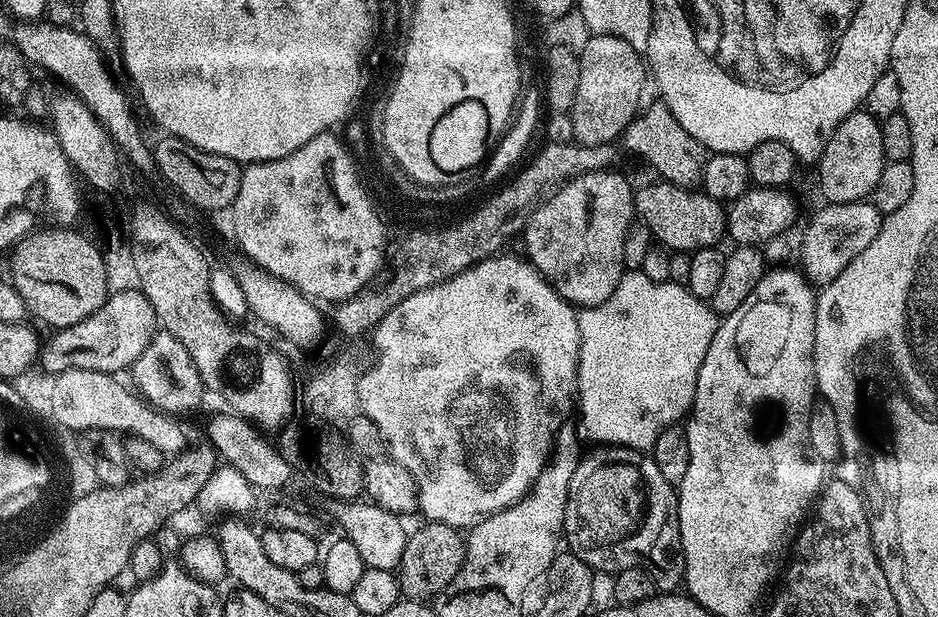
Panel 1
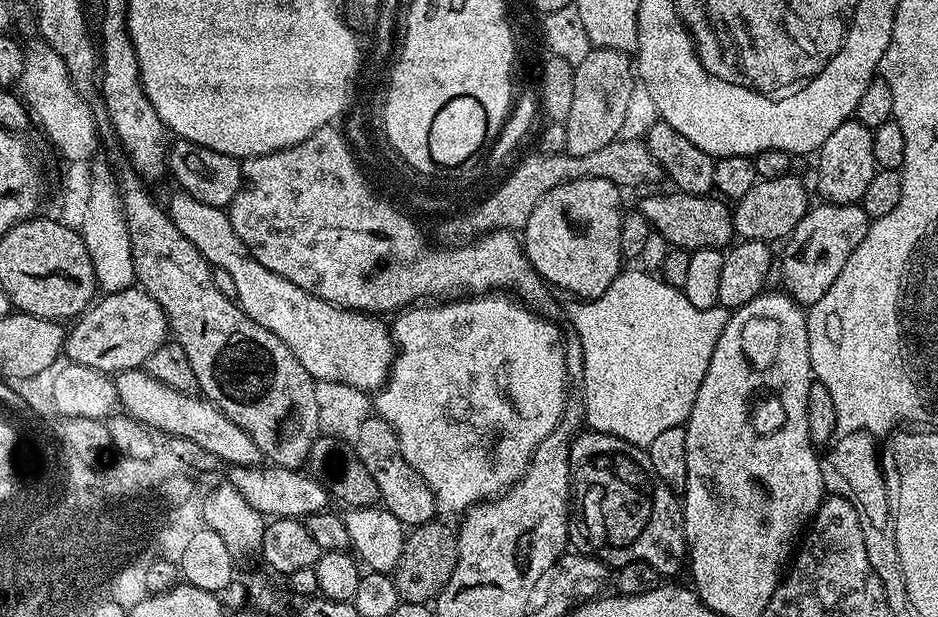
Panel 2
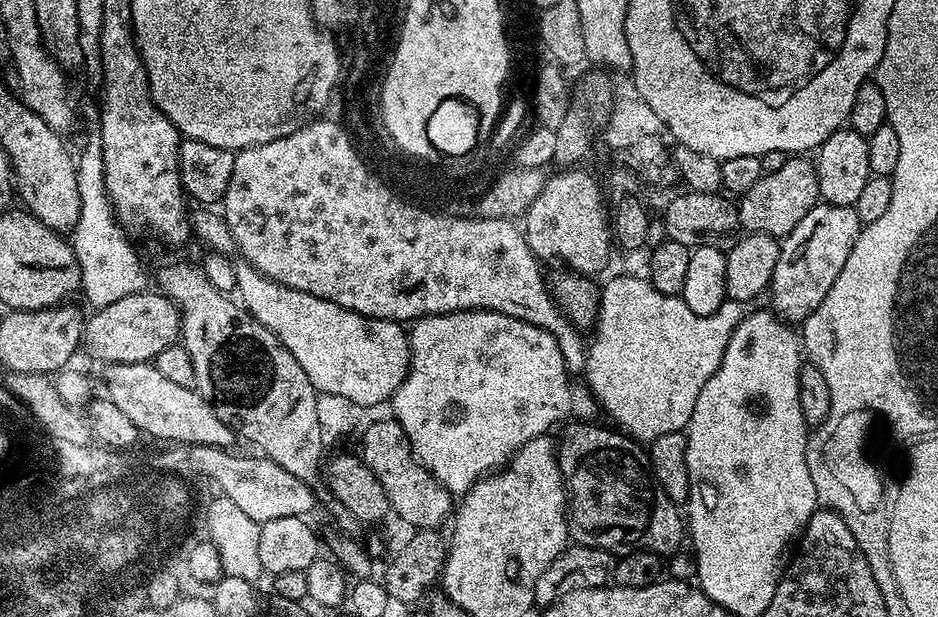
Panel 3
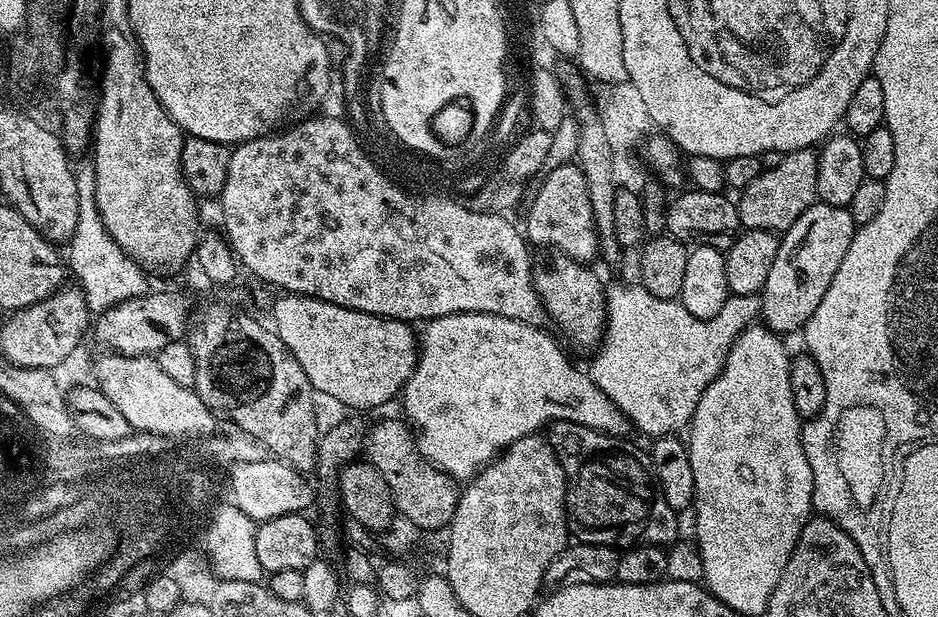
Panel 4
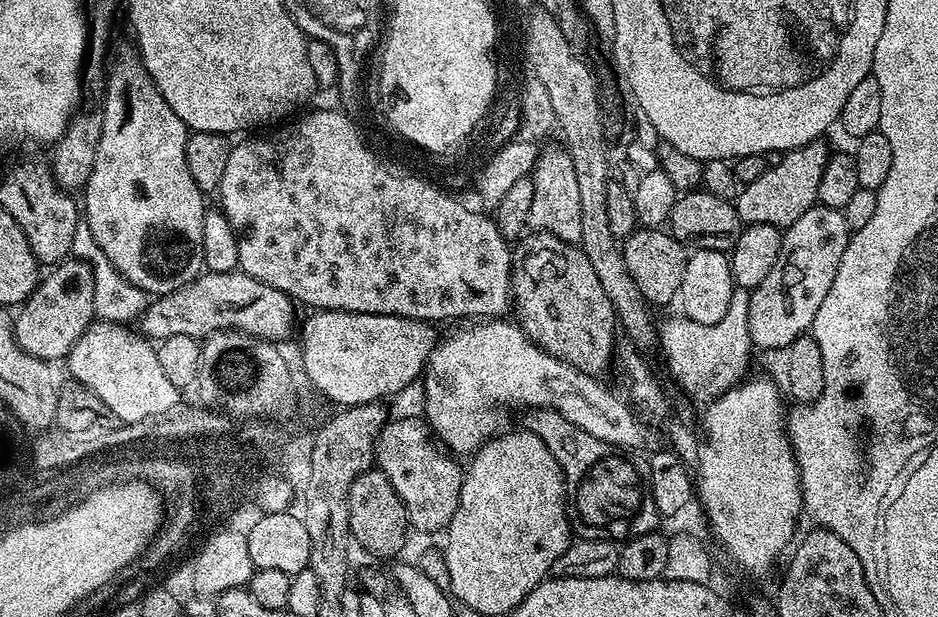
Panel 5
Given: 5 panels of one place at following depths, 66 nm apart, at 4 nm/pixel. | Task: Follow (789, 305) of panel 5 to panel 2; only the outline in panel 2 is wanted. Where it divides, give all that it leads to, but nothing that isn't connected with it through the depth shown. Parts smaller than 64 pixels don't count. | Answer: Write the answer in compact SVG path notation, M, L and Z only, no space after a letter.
M829 204L809 207L808 213L798 222L798 226L787 237L784 248L784 284L787 295L797 304L810 306L834 286L834 278L842 274L842 266L850 254L866 238L870 221L860 204Z

